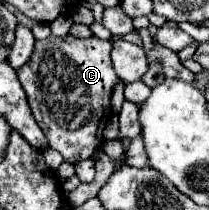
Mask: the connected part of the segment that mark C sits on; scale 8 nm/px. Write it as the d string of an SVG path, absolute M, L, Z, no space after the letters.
M70 34L64 38L48 36L46 40L36 40L32 58L16 70L28 96L32 116L42 128L48 146L58 150L70 164L90 158L102 142L102 128L106 114L110 114L112 88L120 82L110 64L110 50L112 44L96 36L84 40Z

